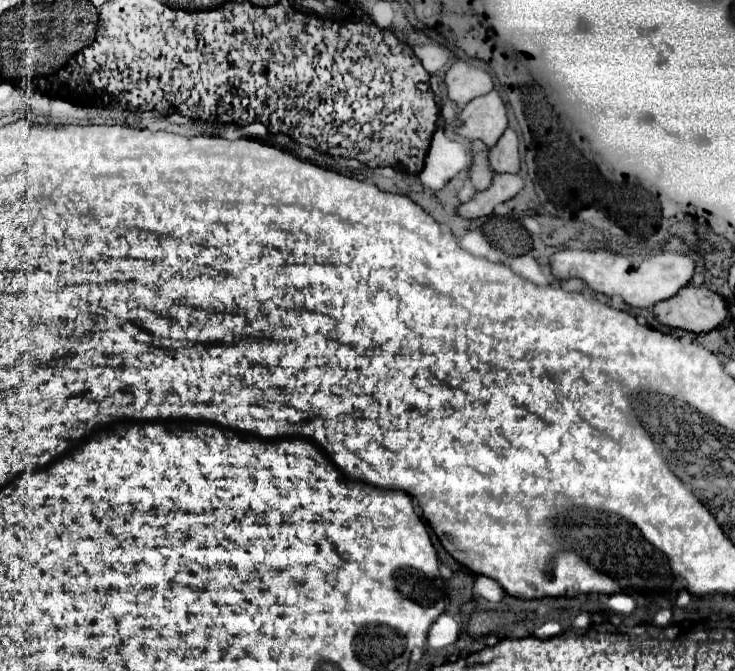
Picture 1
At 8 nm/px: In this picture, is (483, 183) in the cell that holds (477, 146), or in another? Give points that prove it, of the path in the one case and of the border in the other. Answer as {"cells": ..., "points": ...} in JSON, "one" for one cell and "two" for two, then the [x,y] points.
{"cells":"one","points":[[481,165]]}

